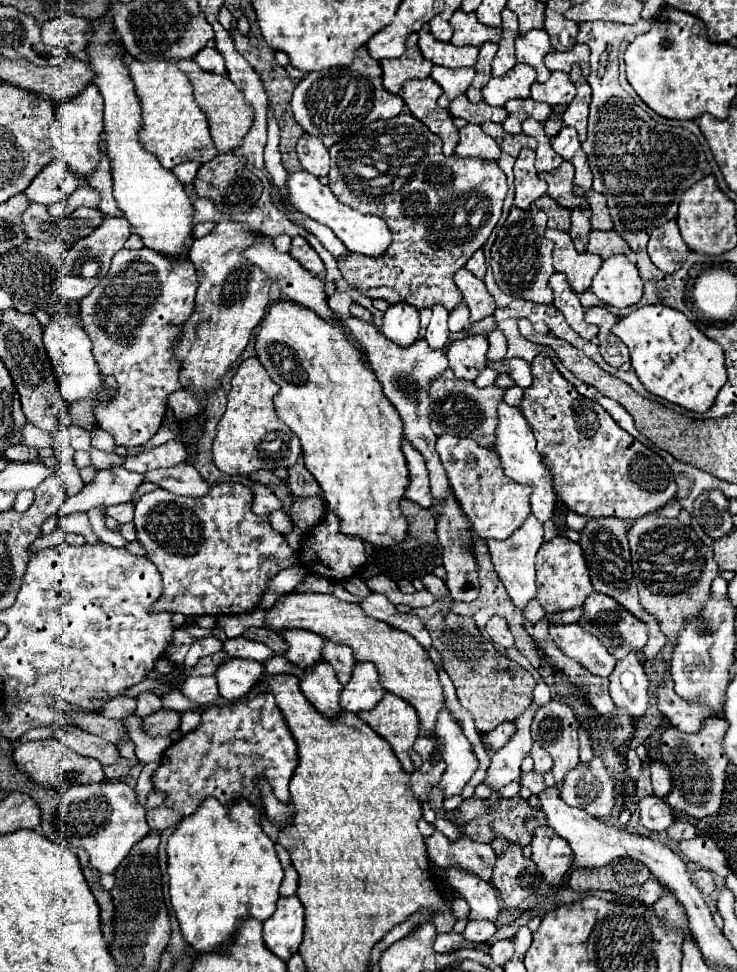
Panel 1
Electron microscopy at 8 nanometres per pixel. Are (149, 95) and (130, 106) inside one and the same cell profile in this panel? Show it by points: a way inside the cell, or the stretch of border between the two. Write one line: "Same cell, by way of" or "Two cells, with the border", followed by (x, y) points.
Two cells, with the border (126, 61), (126, 67), (132, 78), (136, 95), (140, 100), (141, 126), (139, 126), (137, 136), (142, 147), (152, 155), (155, 155)

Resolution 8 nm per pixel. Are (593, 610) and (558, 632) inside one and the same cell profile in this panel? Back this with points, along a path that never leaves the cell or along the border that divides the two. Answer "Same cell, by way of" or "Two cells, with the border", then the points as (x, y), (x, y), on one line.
Two cells, with the border (578, 622), (578, 625), (581, 625), (586, 631), (597, 637), (600, 643), (617, 660)

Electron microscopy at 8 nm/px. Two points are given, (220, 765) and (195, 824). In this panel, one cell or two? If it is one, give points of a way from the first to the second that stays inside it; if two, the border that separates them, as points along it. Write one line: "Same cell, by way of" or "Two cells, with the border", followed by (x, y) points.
Two cells, with the border (183, 816), (193, 815), (200, 806), (200, 803), (209, 796), (216, 797), (220, 803), (226, 805), (229, 805), (230, 801), (237, 798), (249, 800)

